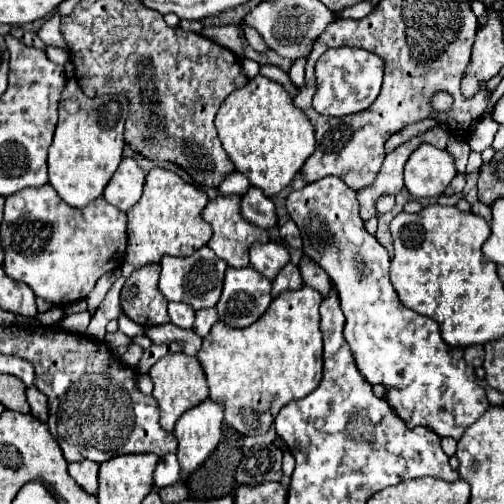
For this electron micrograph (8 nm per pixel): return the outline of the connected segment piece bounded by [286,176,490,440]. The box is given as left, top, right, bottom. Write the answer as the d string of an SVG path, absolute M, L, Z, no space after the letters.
M326 176L318 182L304 186L298 192L292 192L286 200L286 208L302 232L304 256L308 256L316 266L320 266L336 286L340 308L346 316L344 340L350 346L350 352L362 378L368 384L382 384L386 388L386 402L390 404L394 414L404 420L408 428L424 426L442 438L450 436L454 440L460 440L466 428L474 424L490 406L486 392L480 384L476 384L474 368L464 362L462 350L452 348L442 340L438 322L406 308L398 300L398 294L392 288L388 276L390 256L386 248L364 230L364 222L358 216L356 192L348 188L340 178Z

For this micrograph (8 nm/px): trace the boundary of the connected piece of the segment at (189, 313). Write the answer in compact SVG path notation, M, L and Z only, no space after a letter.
M168 302L168 316L170 316L170 322L180 328L190 328L194 322L194 310L182 302L180 304Z

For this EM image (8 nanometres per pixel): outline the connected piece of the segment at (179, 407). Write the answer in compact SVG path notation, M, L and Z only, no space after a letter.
M168 354L162 360L158 360L150 370L148 370L152 382L154 382L154 392L152 396L156 398L158 406L160 406L160 426L166 432L174 430L176 420L192 406L200 404L200 400L204 400L208 396L208 388L206 388L206 376L204 370L198 362L196 356L186 356L186 354Z

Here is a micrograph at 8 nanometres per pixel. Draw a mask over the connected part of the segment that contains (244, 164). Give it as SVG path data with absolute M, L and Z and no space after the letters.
M260 74L222 102L216 114L216 130L236 170L244 174L252 186L262 188L266 196L274 196L286 188L314 152L314 126L308 116L294 106L282 84Z

